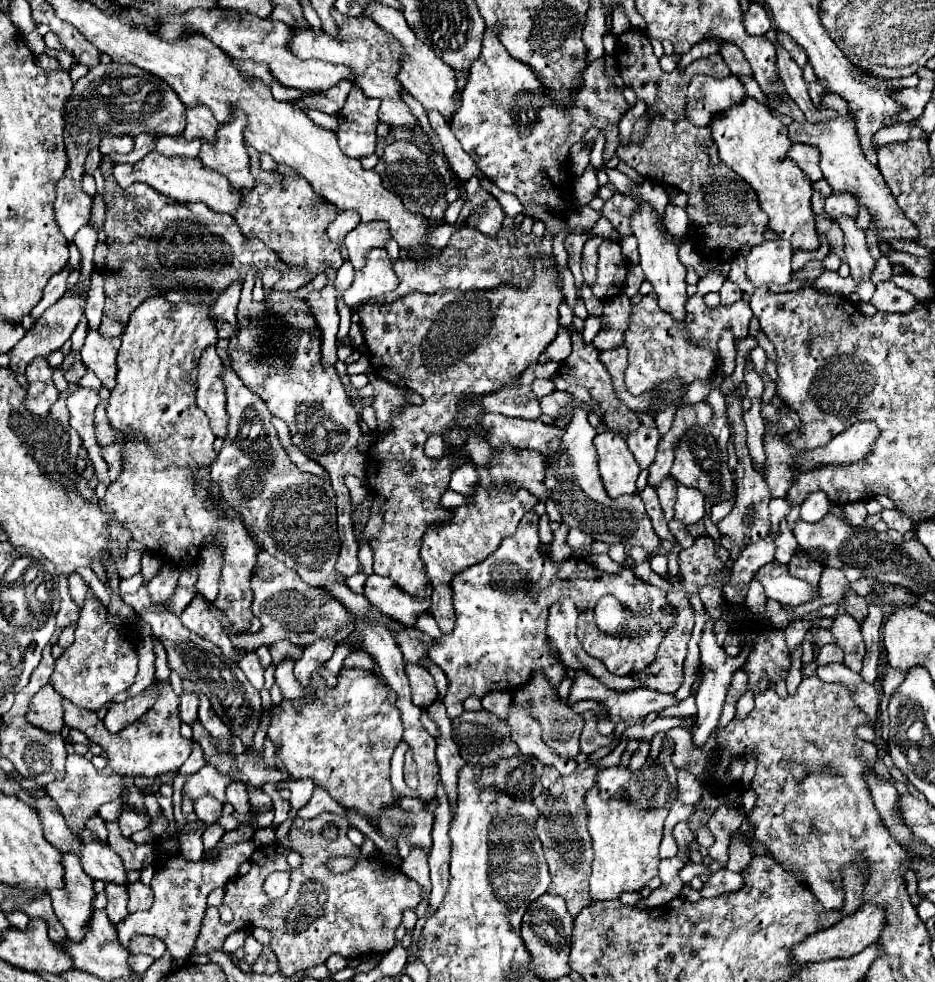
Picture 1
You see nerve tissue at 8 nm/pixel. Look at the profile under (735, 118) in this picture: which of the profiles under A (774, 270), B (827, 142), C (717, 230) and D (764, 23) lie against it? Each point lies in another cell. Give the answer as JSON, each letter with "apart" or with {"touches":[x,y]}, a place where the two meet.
{"A":{"touches":[788,241]},"B":{"touches":[788,136]},"C":{"touches":[738,175]},"D":"apart"}

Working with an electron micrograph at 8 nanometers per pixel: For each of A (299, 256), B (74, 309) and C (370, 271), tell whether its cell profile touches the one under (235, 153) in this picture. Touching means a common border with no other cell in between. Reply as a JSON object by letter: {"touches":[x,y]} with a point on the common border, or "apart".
{"A":{"touches":[250,171]},"B":"apart","C":"apart"}

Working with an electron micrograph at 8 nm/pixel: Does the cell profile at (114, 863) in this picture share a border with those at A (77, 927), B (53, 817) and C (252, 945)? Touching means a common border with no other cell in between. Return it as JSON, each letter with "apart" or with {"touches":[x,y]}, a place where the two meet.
{"A":{"touches":[82,867]},"B":{"touches":[81,842]},"C":"apart"}

